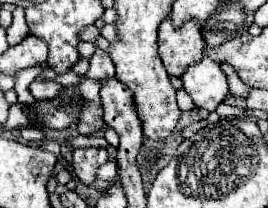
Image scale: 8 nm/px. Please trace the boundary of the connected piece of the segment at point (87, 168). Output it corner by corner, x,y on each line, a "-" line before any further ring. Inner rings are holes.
84,147
84,149
74,149
72,153
72,167
76,177
90,185
96,179
96,169
108,159
106,147

